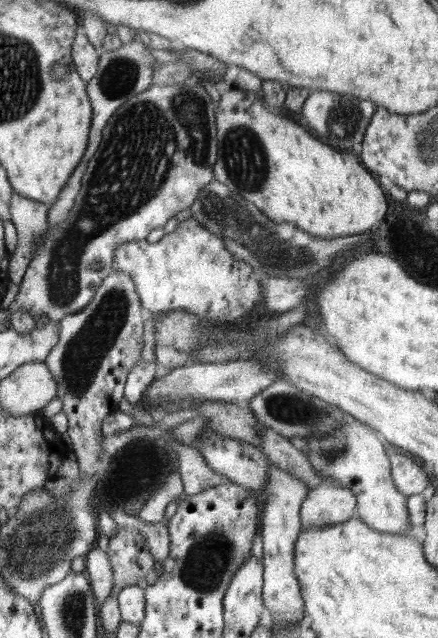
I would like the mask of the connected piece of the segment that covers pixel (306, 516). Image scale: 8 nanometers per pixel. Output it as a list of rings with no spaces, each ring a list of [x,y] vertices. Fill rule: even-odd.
[[[322,484],[310,489],[300,507],[301,532],[351,520],[356,503],[354,492],[346,487]]]

